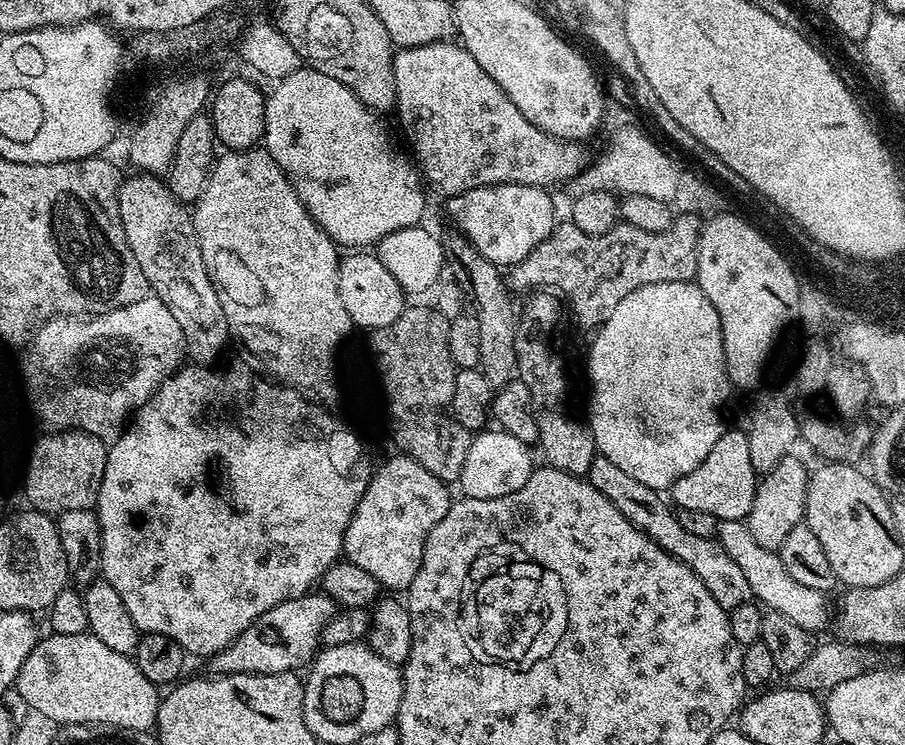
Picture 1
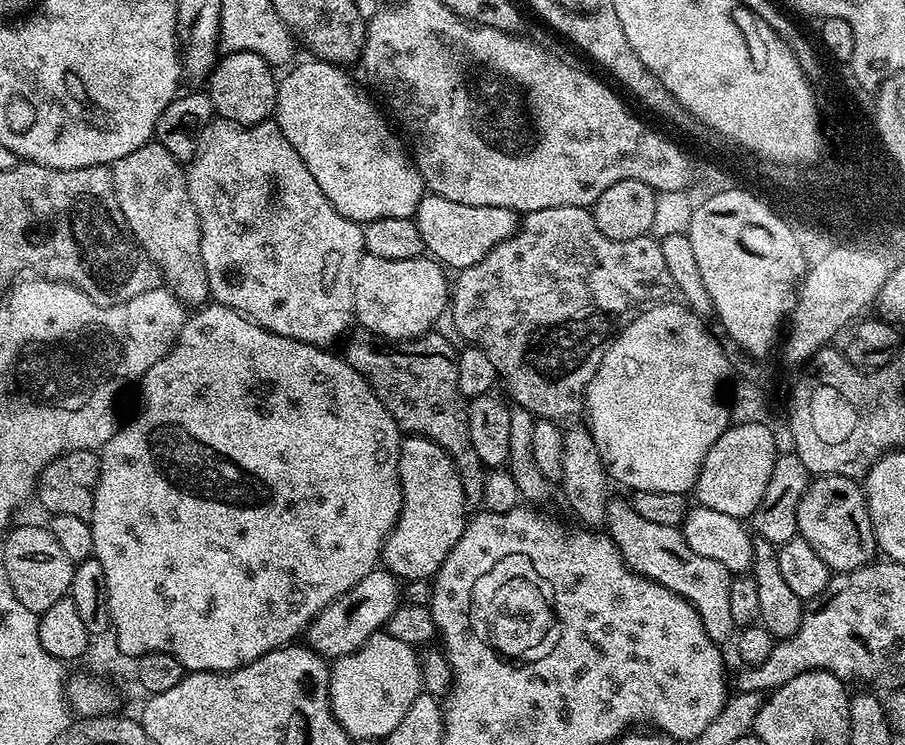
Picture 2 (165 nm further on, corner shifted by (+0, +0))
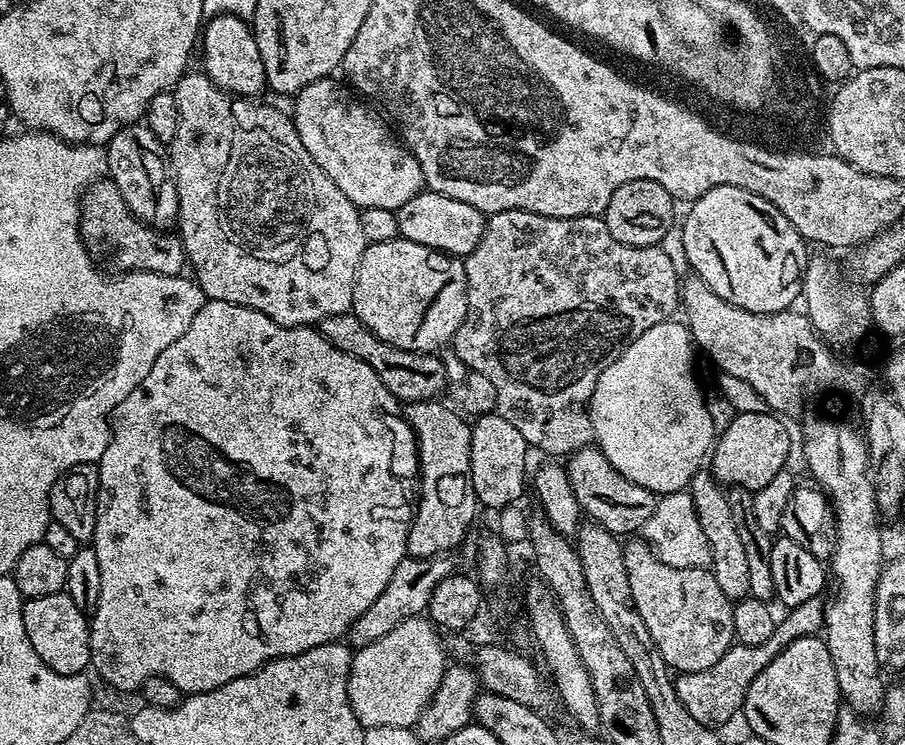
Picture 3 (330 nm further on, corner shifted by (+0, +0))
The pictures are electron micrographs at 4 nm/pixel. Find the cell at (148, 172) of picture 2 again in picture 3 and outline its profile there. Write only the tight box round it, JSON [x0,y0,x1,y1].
[106,122,180,230]

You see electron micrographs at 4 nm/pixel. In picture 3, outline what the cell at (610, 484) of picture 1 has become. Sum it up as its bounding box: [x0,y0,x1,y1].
[624,538,734,673]

